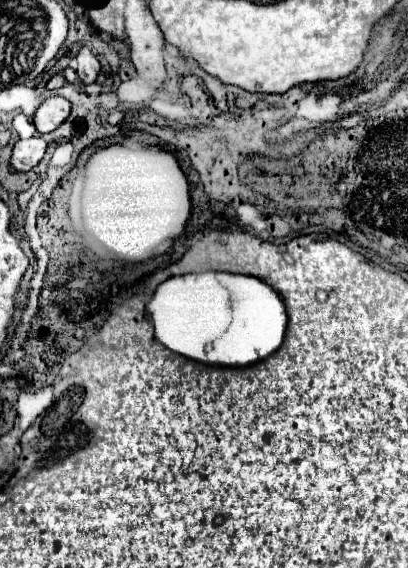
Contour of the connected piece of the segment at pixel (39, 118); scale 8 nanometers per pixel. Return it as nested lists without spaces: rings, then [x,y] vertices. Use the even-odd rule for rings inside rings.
[[[52,96],[42,102],[42,106],[34,112],[34,126],[40,134],[56,130],[70,114],[70,102],[60,96]]]

